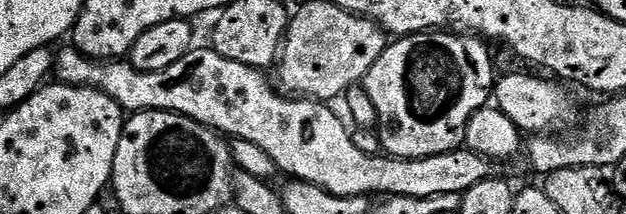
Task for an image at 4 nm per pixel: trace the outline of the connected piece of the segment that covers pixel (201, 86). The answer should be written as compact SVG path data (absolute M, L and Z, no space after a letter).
M66 45L60 52L59 50L53 56L53 75L56 82L66 83L72 87L94 87L96 91L102 91L111 96L116 103L121 107L122 112L136 113L138 111L174 111L180 115L191 117L195 121L199 121L203 126L210 128L222 136L232 137L233 139L242 139L243 141L251 141L251 145L259 145L259 149L263 149L263 153L267 153L267 157L271 157L271 161L275 161L278 172L284 173L292 177L294 180L301 180L315 184L324 189L328 194L338 195L339 198L355 198L357 196L374 197L373 195L385 195L381 197L392 197L398 195L399 197L435 197L436 195L446 195L447 193L455 193L456 195L464 195L465 192L470 191L475 185L479 185L479 181L487 181L494 178L495 167L494 160L487 159L480 155L478 151L471 151L468 149L458 149L455 151L448 151L447 153L439 153L435 157L423 157L422 159L395 159L392 155L368 155L363 153L363 149L358 149L353 140L350 128L347 126L346 120L336 115L332 111L332 106L326 105L324 102L308 97L286 97L284 94L275 92L269 88L269 83L264 79L260 70L243 65L239 61L231 61L227 57L223 57L219 52L213 50L212 46L205 45L205 47L198 46L196 49L187 52L183 57L179 57L179 61L175 61L175 65L167 65L167 69L159 69L158 71L140 71L135 69L133 64L128 61L98 61L89 58L81 50L72 45Z

